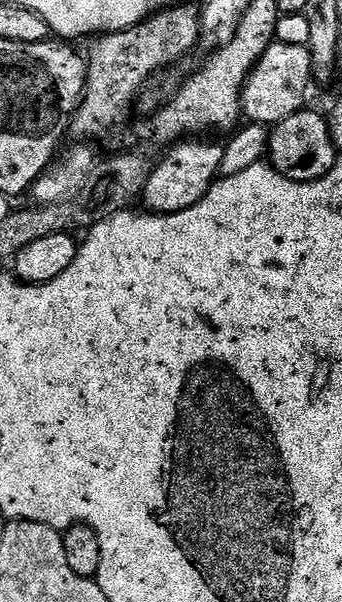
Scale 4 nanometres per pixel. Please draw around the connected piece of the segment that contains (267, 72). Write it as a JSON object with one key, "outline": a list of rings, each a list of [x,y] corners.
{"outline":[[[273,42],[244,84],[241,111],[251,123],[275,126],[291,114],[303,111],[312,81],[312,56],[307,45],[286,46]]]}

